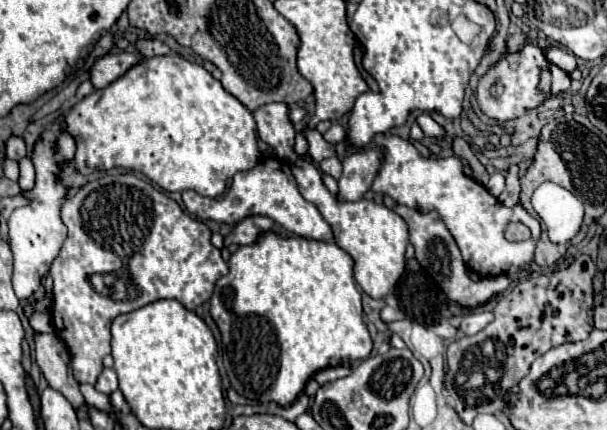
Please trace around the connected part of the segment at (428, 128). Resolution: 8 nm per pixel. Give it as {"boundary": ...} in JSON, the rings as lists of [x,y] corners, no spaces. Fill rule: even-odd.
{"boundary":[[[420,114],[418,116],[418,124],[420,124],[420,128],[422,128],[422,132],[426,134],[426,136],[432,136],[432,138],[438,138],[438,136],[442,136],[442,126],[438,126],[432,118],[430,118],[430,114]]]}

